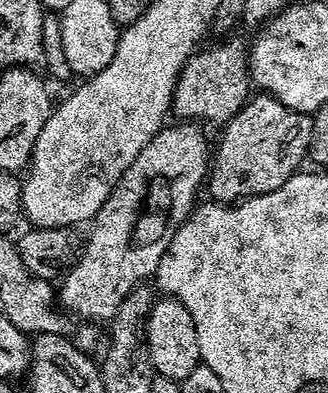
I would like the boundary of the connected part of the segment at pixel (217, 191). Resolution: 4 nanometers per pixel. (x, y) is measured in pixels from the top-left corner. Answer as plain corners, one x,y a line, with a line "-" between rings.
270,95
252,96
243,108
235,112
234,117
222,126
223,138
219,141
219,150
214,150
213,164
209,169
209,189
211,185
212,202
221,205
234,205
246,201
249,197
265,195
269,191
280,189
290,177
300,172
299,165
308,156
311,147
311,117
298,113
282,105

